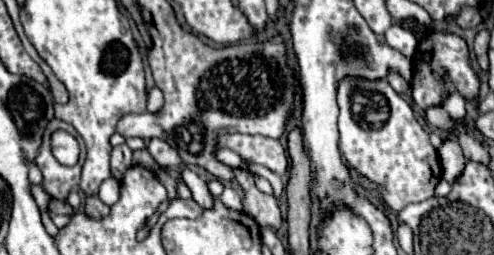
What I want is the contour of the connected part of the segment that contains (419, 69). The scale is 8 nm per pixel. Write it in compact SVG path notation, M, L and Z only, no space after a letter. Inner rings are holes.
M428 32L426 38L418 44L414 54L414 80L412 80L412 96L420 108L442 104L444 96L450 90L458 90L466 100L474 100L478 96L478 76L474 74L468 60L468 46L462 38L454 34Z

